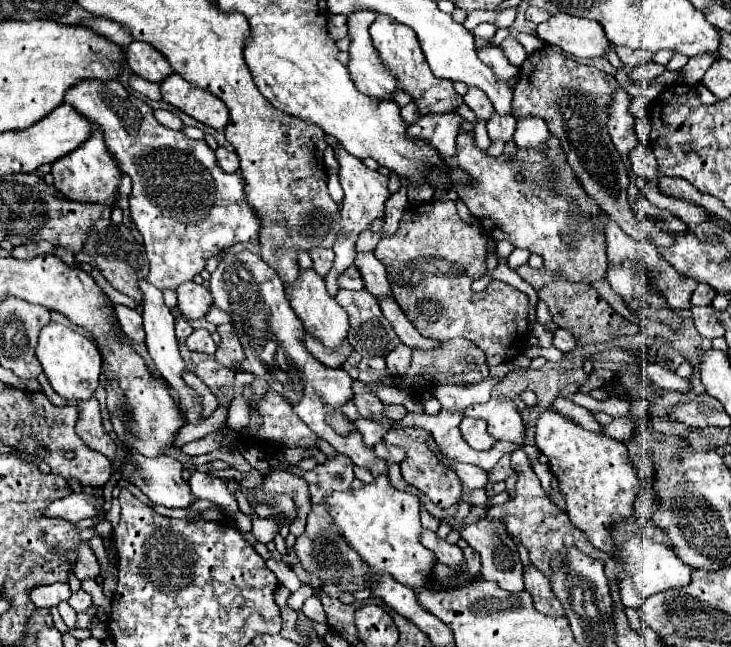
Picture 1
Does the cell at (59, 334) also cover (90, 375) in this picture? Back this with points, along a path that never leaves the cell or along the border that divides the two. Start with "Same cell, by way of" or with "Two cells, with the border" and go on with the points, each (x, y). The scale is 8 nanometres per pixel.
Same cell, by way of (76, 351)

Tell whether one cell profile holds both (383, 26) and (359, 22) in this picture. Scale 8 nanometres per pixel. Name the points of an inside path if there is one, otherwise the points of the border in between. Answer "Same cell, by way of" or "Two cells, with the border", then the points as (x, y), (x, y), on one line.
Two cells, with the border (379, 14), (372, 25), (370, 25), (369, 34), (376, 51), (378, 51), (378, 57), (382, 59), (384, 66)

